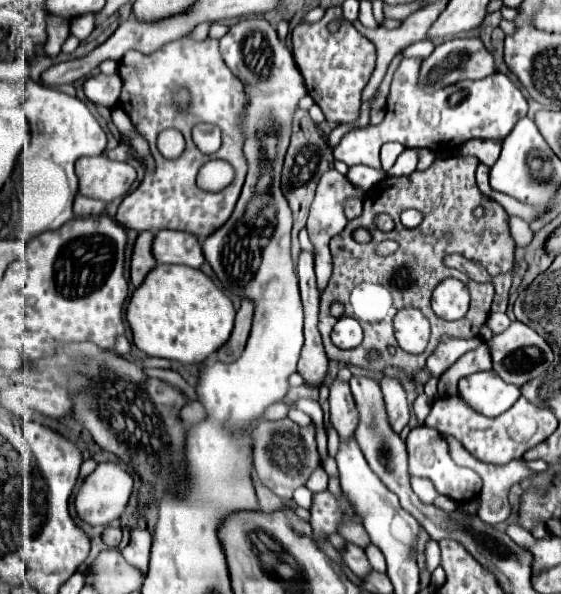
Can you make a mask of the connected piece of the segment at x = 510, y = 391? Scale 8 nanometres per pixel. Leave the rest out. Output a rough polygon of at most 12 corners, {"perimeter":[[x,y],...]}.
{"perimeter":[[493,369],[459,381],[459,395],[487,417],[505,413],[521,387]]}

